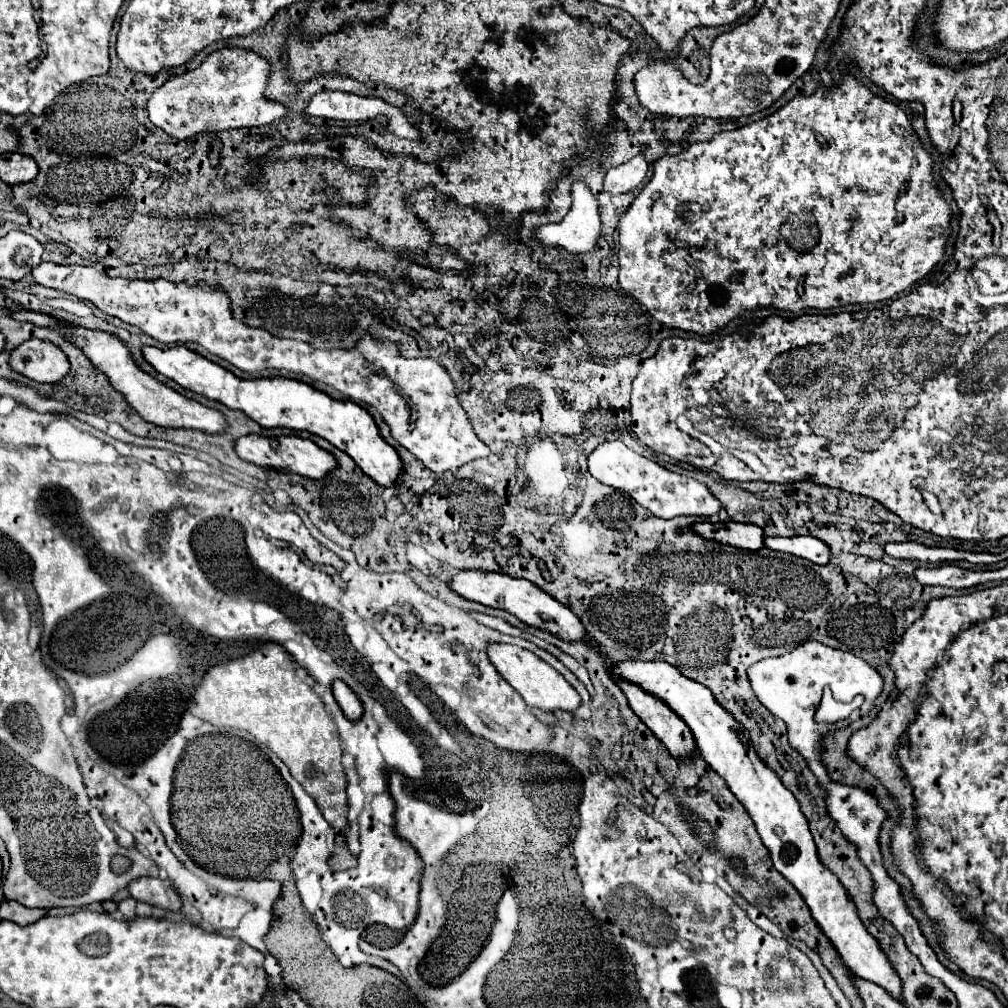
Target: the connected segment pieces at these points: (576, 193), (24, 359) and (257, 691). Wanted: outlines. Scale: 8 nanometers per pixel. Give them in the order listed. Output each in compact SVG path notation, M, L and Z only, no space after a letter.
M577 181L573 183L573 205L569 209L569 213L565 215L563 221L559 223L547 223L541 225L533 231L531 239L547 245L547 247L561 247L563 251L567 251L569 255L581 255L587 251L593 251L595 245L599 243L601 237L601 217L599 217L599 201L595 199L595 195L591 193L591 189L587 187L587 183Z
M29 339L11 353L11 367L33 381L57 383L67 375L71 363L57 345Z
M265 643L241 659L211 667L193 693L191 713L217 727L249 731L265 743L289 767L291 775L315 799L325 821L335 829L335 851L329 857L329 867L343 871L355 865L343 835L347 829L347 797L337 725L325 713L319 695L295 675L295 661L281 645Z

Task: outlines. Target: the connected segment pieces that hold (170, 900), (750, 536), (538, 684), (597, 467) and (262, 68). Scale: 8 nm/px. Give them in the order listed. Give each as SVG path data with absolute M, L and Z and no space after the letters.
M141 877L131 881L129 885L131 897L135 897L137 901L145 901L149 905L179 913L181 911L181 897L175 893L171 881L163 881L159 877Z
M695 523L693 531L705 539L713 539L717 543L727 543L731 547L759 551L765 541L765 533L761 527L751 523Z
M487 645L487 655L497 673L523 697L523 701L529 707L537 707L543 711L557 711L557 709L573 711L579 707L581 703L579 693L563 679L561 673L557 673L551 665L547 665L531 651L519 649L517 645Z
M607 441L593 449L589 455L589 473L619 491L631 495L641 507L649 509L653 515L661 519L673 519L679 515L695 515L695 517L711 517L721 511L721 501L697 479L673 473L655 461L631 451L623 441Z
M225 47L221 51L209 53L207 61L203 61L197 69L183 73L181 77L171 77L169 83L163 83L147 101L149 119L155 127L163 129L167 135L175 139L189 139L199 131L223 131L223 129L239 129L239 127L259 127L279 121L287 115L287 107L279 101L271 101L265 97L265 89L269 83L269 67L271 63L261 53L239 49L239 47Z

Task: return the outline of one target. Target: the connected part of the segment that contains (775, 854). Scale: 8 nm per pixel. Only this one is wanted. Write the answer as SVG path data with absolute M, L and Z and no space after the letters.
M621 661L615 663L611 671L617 677L637 683L647 693L665 701L687 723L701 757L717 775L727 781L733 795L745 805L757 827L759 837L763 839L763 845L771 853L775 869L801 893L813 919L831 939L847 969L855 973L855 977L873 981L875 985L887 989L891 997L899 997L903 1001L903 981L899 981L895 969L891 969L891 961L887 961L887 955L883 955L883 949L879 949L879 941L875 941L875 937L871 937L867 929L863 929L855 903L851 903L851 897L847 897L847 889L843 889L835 873L831 873L819 861L815 841L795 795L781 783L779 775L771 771L755 753L751 737L739 725L739 721L735 721L735 717L715 701L713 693L705 685L687 679L677 671L677 667L665 661Z

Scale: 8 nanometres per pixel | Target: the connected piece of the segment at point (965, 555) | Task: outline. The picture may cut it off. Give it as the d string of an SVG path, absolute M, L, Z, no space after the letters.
M887 543L885 553L897 559L913 559L921 563L951 563L968 561L972 564L993 564L1003 561L1002 553L968 552L947 547L925 547L919 543Z

